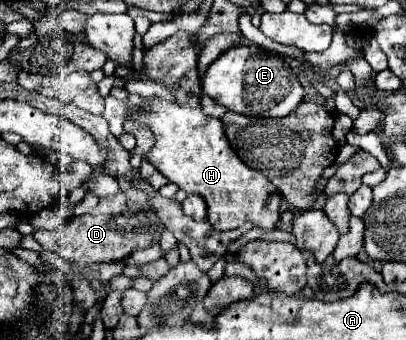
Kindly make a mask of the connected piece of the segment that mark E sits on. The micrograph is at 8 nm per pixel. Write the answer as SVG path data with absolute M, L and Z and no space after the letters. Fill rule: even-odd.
M231 46L229 50L225 50L217 60L213 60L205 72L205 76L201 78L201 86L203 92L213 98L217 104L225 106L231 112L237 114L247 114L247 116L287 116L291 114L301 102L303 102L303 86L297 78L297 74L291 70L291 66L277 54L271 52L263 52L257 46Z

